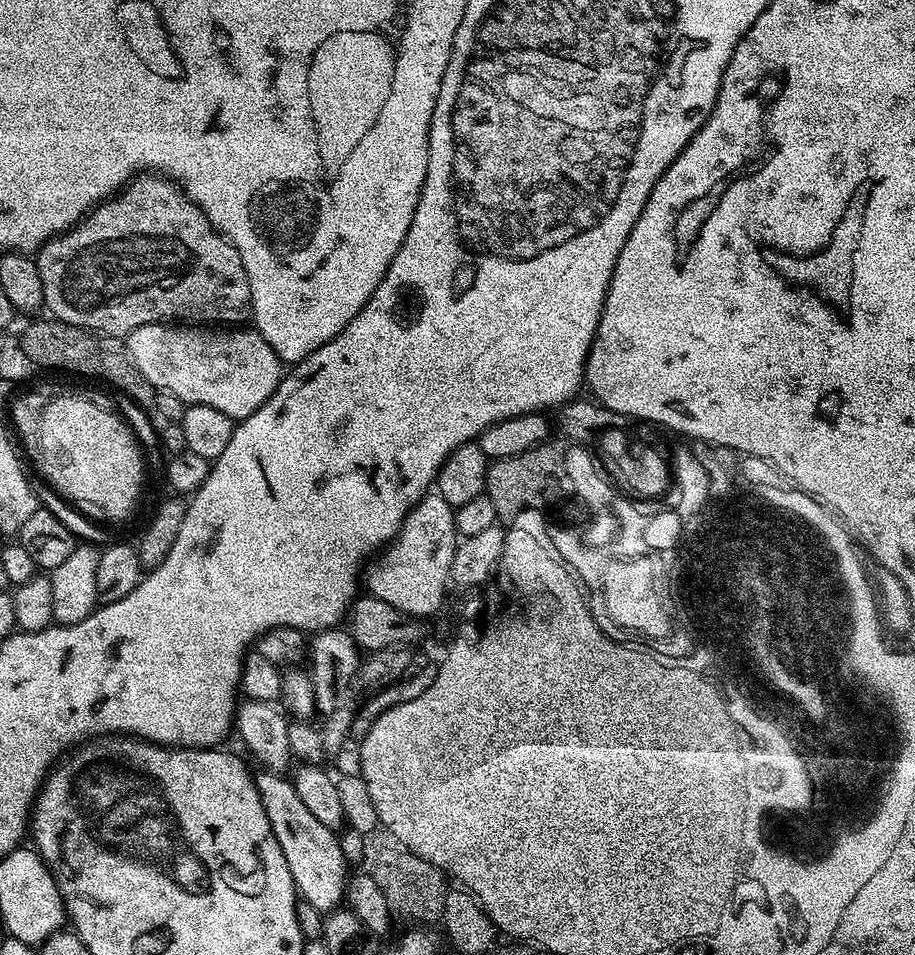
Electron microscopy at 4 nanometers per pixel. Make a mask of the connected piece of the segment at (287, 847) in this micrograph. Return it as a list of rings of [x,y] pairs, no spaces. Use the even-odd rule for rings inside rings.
[[[267,770],[260,774],[255,777],[256,789],[262,798],[266,818],[270,818],[274,838],[278,838],[282,854],[286,854],[286,866],[290,866],[299,899],[321,914],[337,911],[345,903],[350,879],[350,863],[340,849],[339,835],[333,829],[322,826],[322,822],[310,814],[302,798],[298,798],[298,790],[292,785],[291,779]]]

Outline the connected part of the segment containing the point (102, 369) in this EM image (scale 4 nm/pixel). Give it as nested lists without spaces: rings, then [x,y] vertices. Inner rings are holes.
[[[55,318],[47,319],[30,325],[18,336],[26,354],[41,369],[61,368],[64,372],[77,372],[80,376],[97,376],[98,379],[109,380],[114,387],[121,388],[130,399],[137,400],[142,407],[151,409],[155,405],[158,389],[144,377],[138,366],[134,366],[123,343],[112,338],[101,338],[86,328],[63,324]]]

